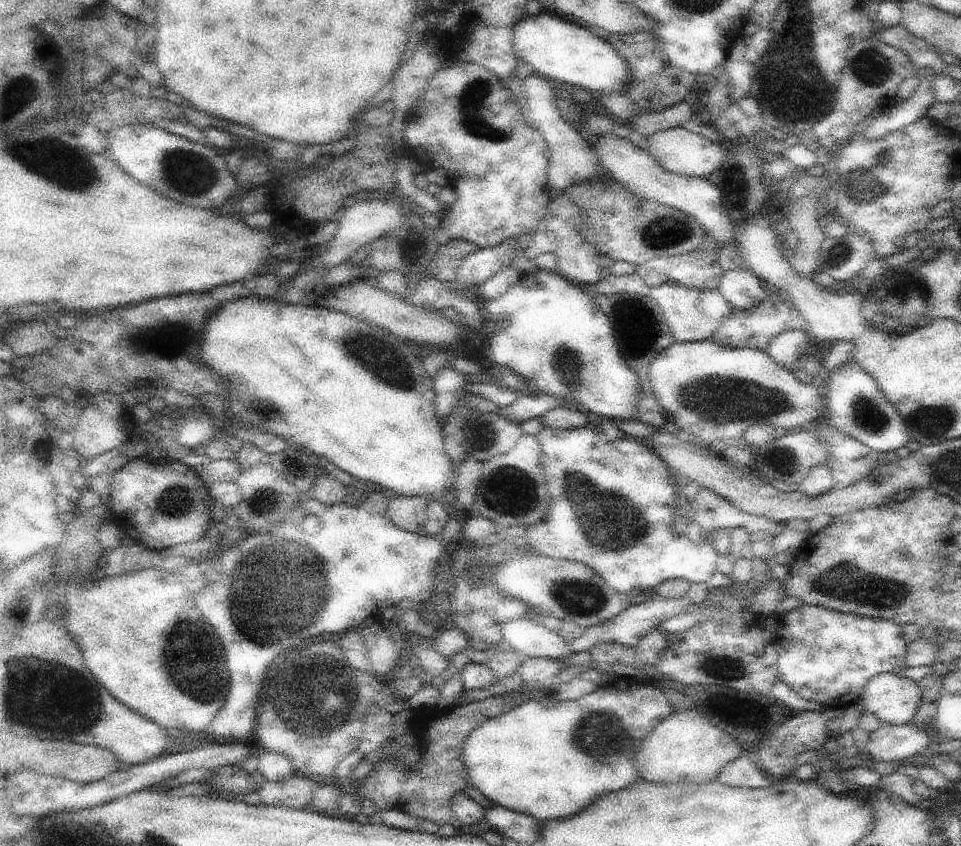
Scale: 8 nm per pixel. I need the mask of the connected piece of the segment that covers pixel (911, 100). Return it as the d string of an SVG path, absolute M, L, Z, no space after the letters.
M932 70L923 72L914 94L879 113L862 134L869 139L879 139L885 134L907 127L926 115L928 108L938 101L933 89L933 80L936 76L940 75Z

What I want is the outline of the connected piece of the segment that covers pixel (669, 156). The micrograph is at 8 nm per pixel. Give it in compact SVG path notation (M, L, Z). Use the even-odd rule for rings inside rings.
M674 127L652 134L648 138L648 151L652 158L668 172L687 177L705 177L722 166L726 161L726 154L730 146L716 144L703 135L693 133L684 127Z

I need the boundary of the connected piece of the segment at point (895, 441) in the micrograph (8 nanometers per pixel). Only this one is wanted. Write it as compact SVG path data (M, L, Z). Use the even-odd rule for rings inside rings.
M854 358L830 371L826 388L826 417L836 430L851 436L869 449L883 453L898 450L910 441L908 427L900 413L886 398L874 377Z

